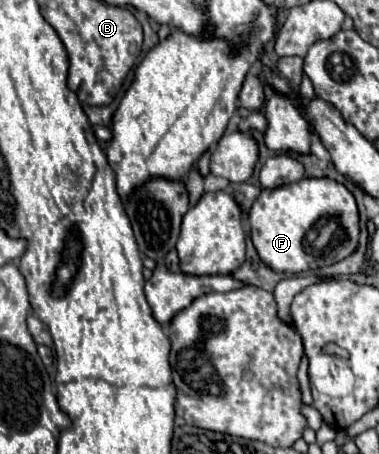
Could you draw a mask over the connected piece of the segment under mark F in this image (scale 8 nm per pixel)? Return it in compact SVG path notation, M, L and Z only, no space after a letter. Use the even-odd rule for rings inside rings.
M276 154L276 156L268 158L260 170L260 184L264 186L264 190L260 192L260 196L256 198L256 202L250 208L250 236L258 250L258 256L272 270L298 274L298 272L306 272L306 270L316 270L324 264L328 264L328 266L336 264L336 262L348 258L350 254L354 254L354 250L358 248L358 238L360 238L360 216L358 216L356 200L344 184L340 184L332 178L308 178L308 176L304 178L304 166L292 154ZM310 230L316 230L314 244L310 244L306 240Z

